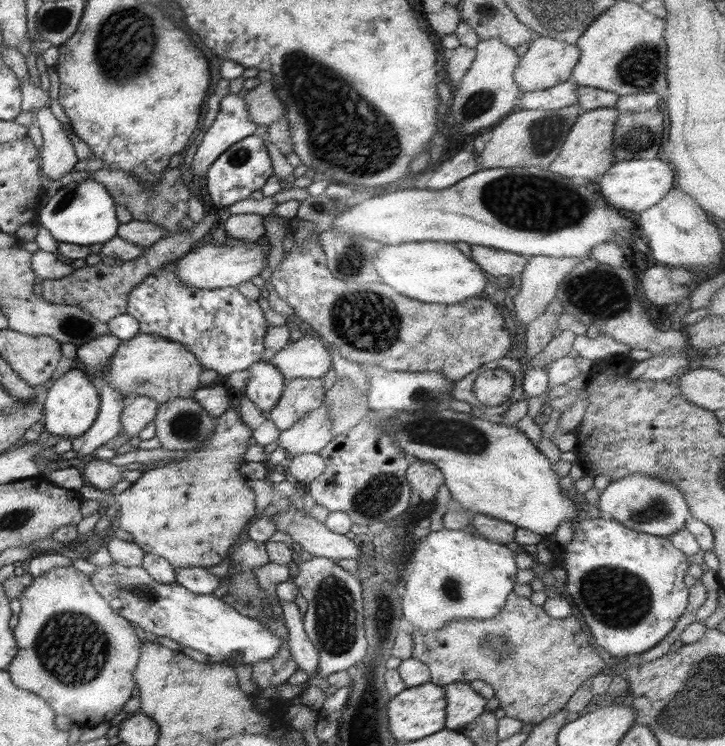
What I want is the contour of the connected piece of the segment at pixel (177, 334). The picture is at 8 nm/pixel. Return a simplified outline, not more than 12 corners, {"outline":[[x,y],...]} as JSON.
{"outline":[[179,258],[131,286],[139,333],[216,376],[261,360],[268,326],[236,287],[197,290]]}

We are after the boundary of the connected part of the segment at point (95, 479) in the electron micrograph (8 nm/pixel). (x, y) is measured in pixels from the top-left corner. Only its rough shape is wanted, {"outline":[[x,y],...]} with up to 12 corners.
{"outline":[[91,457],[81,476],[84,485],[108,493],[122,480],[123,468]]}

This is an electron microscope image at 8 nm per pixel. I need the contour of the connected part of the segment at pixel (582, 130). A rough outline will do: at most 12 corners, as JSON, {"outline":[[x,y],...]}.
{"outline":[[615,107],[581,110],[548,169],[570,180],[609,170]]}

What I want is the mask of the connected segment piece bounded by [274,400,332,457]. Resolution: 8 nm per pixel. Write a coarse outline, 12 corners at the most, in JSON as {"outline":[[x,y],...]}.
{"outline":[[329,405],[281,431],[274,447],[299,457],[330,442]]}

